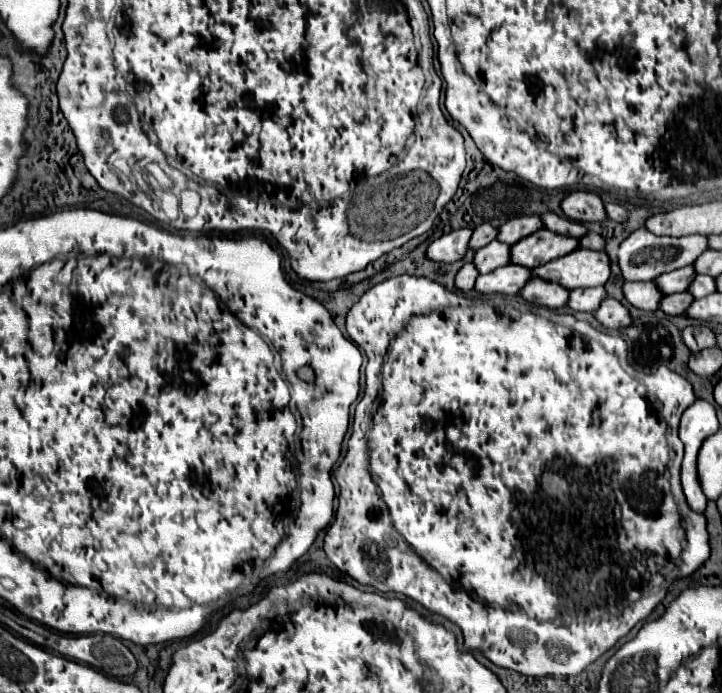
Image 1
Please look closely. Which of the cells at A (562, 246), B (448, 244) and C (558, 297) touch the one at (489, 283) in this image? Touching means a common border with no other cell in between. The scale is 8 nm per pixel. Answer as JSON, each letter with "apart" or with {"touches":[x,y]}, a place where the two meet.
{"A":{"touches":[521,265]},"B":"apart","C":{"touches":[525,284]}}

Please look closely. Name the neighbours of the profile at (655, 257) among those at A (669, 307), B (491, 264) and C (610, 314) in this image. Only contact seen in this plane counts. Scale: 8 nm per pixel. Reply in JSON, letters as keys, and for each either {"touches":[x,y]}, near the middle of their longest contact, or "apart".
{"A":"apart","B":"apart","C":"apart"}

